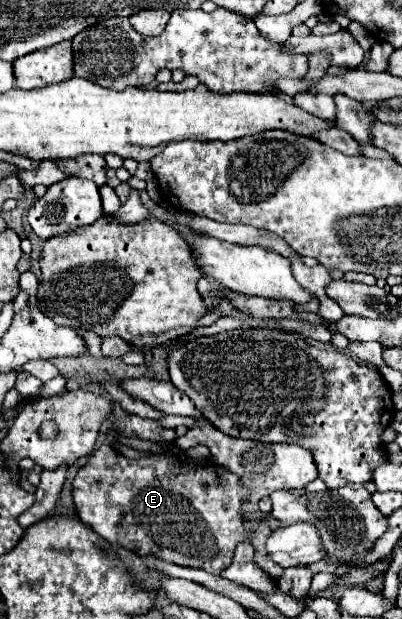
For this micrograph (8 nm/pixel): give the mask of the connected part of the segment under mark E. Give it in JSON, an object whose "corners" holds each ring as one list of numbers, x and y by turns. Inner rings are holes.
{"corners":[[110,445,100,447,72,483,74,507,80,521,124,549,136,547,140,555,160,555,166,563,204,569,212,575,220,575,232,563,236,545,248,537,256,547,256,563,270,577,278,579,284,569,264,553,266,539,272,533,266,521,260,521,256,533,246,533,244,529,242,501,250,495,248,487,234,473,214,463,206,463,200,471,172,475,170,469,174,463,178,463,178,457,170,453,148,459,126,459,112,451],[144,467,152,467,152,471,144,471],[198,515,204,521,198,521]]}

